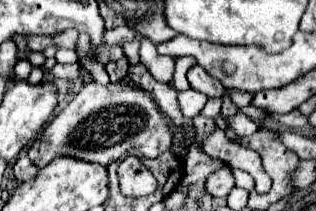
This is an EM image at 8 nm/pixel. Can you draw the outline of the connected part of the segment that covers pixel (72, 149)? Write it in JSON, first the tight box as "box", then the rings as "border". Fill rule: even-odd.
{"box":[28,81,172,169],"border":[[[90,81],[64,107],[64,111],[60,115],[56,115],[56,119],[50,125],[46,125],[42,137],[36,139],[28,147],[28,157],[40,169],[46,167],[58,155],[66,155],[66,157],[74,157],[74,159],[82,159],[82,161],[90,161],[90,163],[98,163],[98,165],[110,165],[112,161],[126,157],[130,151],[138,151],[140,155],[144,155],[148,159],[156,159],[158,155],[168,151],[170,143],[172,143],[172,131],[164,125],[162,117],[164,117],[164,113],[154,103],[154,99],[150,97],[148,91],[144,91],[140,87],[128,87],[124,83],[110,83],[108,87],[104,87],[100,83]]]}

